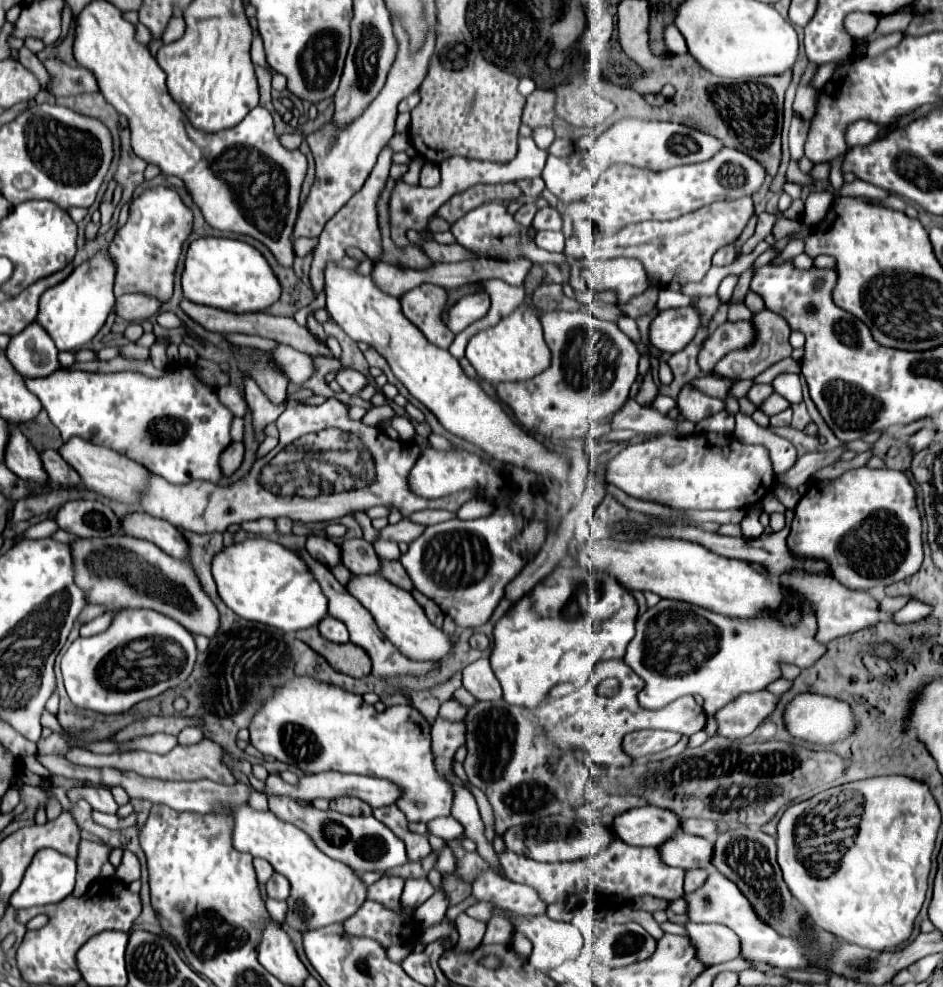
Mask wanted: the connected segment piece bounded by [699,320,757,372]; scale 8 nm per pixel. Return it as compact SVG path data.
M751 320L741 322L723 322L717 326L713 336L703 342L703 348L699 352L699 366L703 372L711 372L719 358L729 354L731 350L739 350L749 346L755 340L757 330L753 328Z

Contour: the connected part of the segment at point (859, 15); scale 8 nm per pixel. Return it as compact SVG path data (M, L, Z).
M853 12L847 16L845 20L847 32L853 38L865 38L869 34L873 34L873 30L877 28L877 18L873 14L865 14L865 12Z

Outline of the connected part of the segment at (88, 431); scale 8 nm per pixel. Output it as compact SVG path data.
M173 364L161 378L149 378L137 372L83 372L83 370L57 370L47 378L25 380L27 388L45 406L51 422L59 428L63 442L71 438L83 438L91 444L107 446L133 462L145 466L149 472L159 474L171 484L187 484L193 480L205 480L217 484L223 478L219 464L221 452L231 444L231 422L233 414L219 402L217 390L195 378L193 366Z

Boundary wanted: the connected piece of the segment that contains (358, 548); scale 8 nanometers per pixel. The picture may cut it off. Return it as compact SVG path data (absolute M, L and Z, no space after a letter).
M347 540L341 546L341 558L343 564L355 574L355 576L369 576L379 574L381 576L381 560L373 550L373 544L367 540Z

